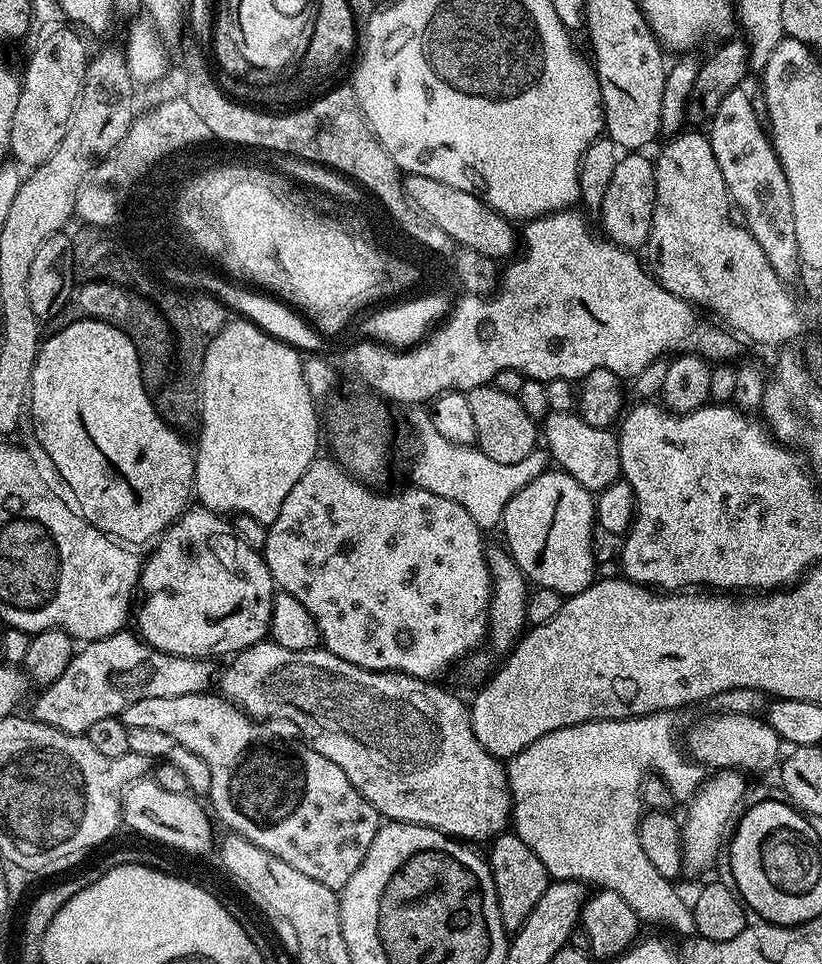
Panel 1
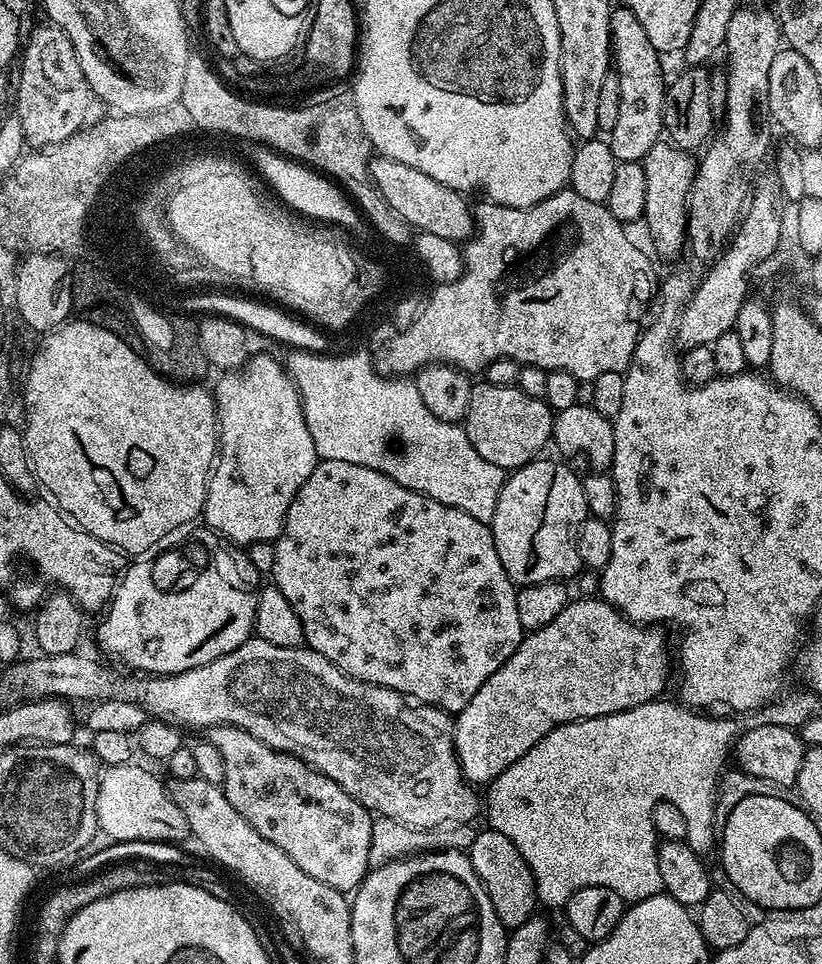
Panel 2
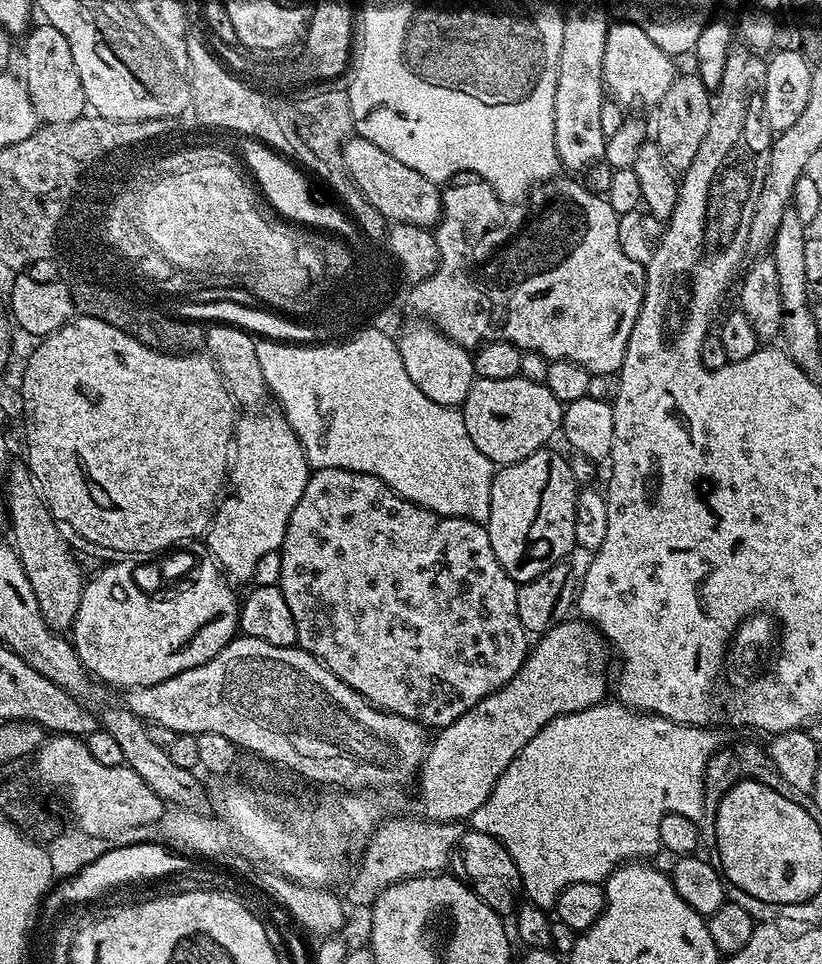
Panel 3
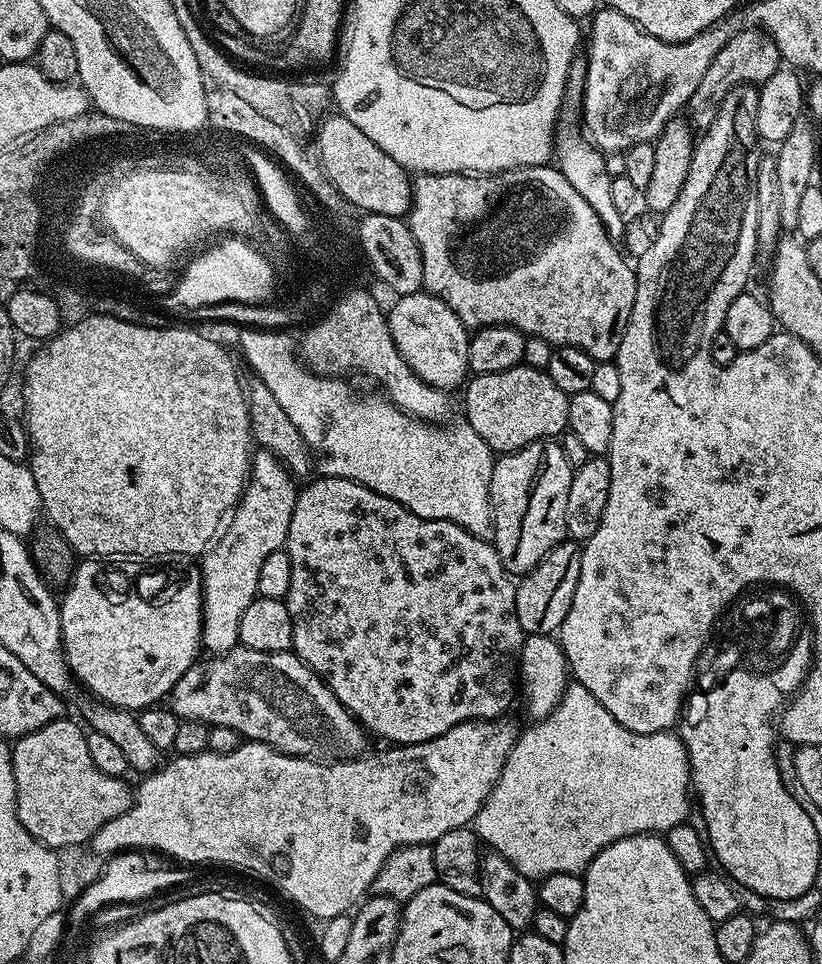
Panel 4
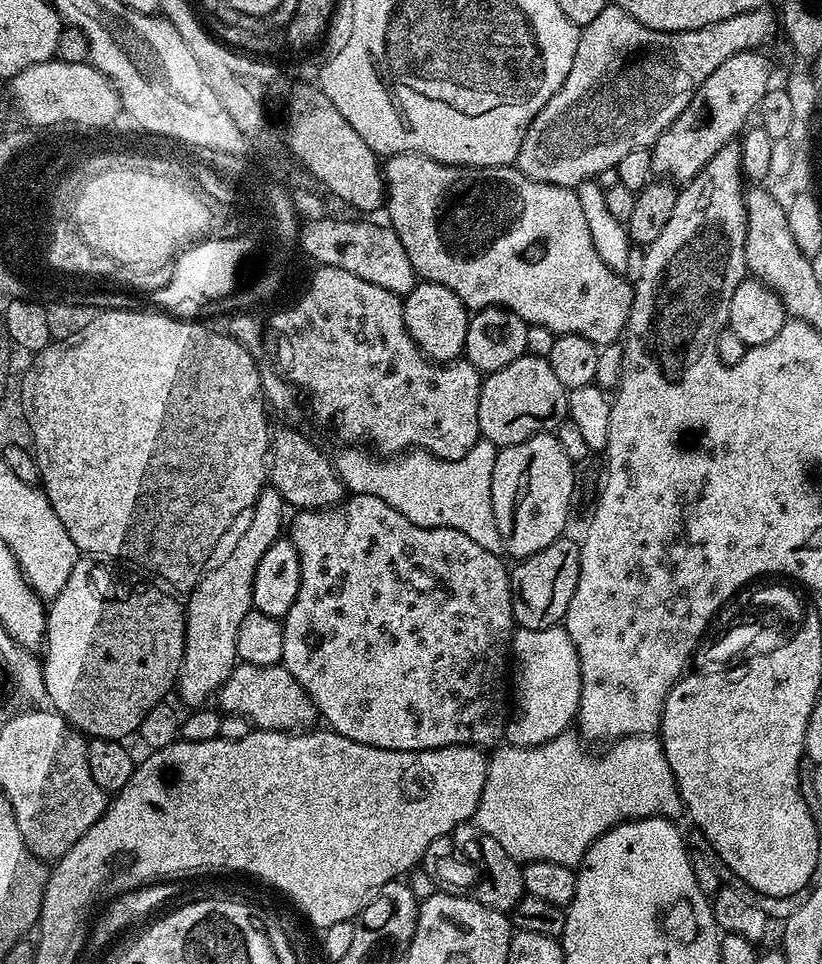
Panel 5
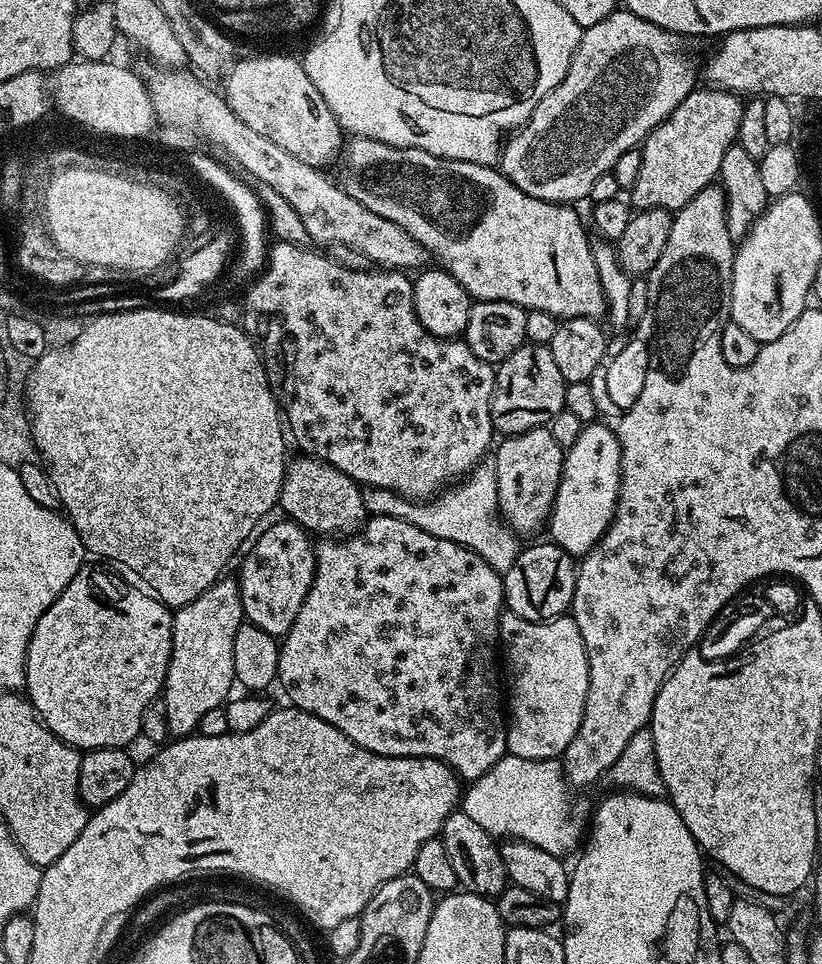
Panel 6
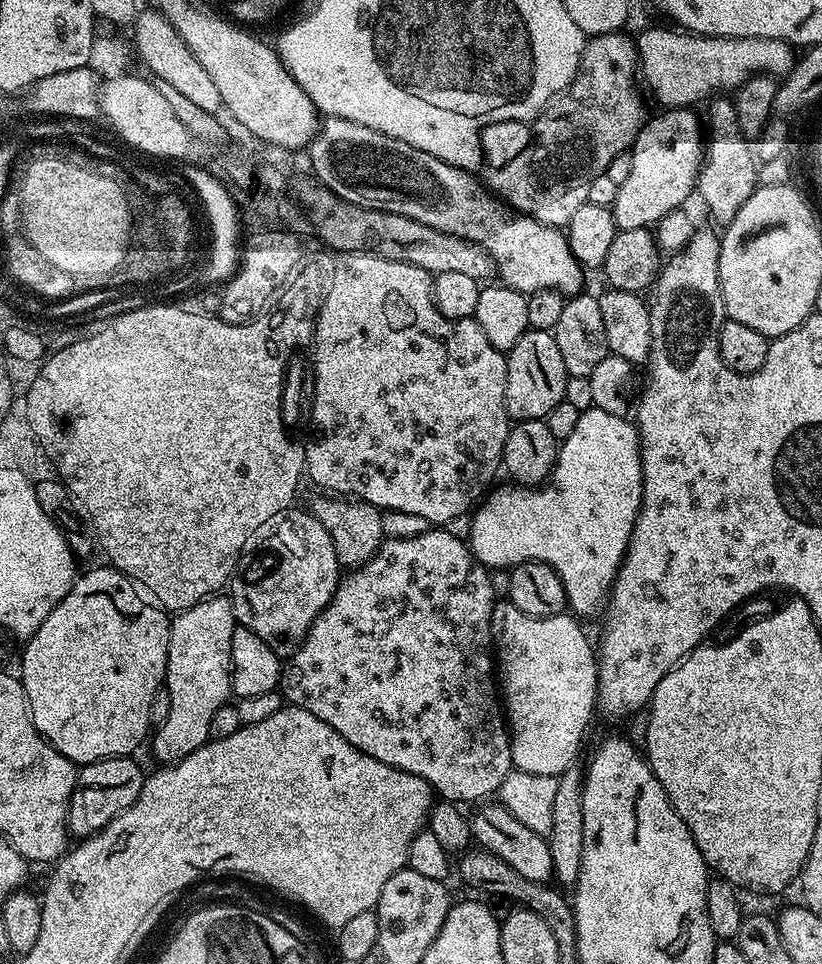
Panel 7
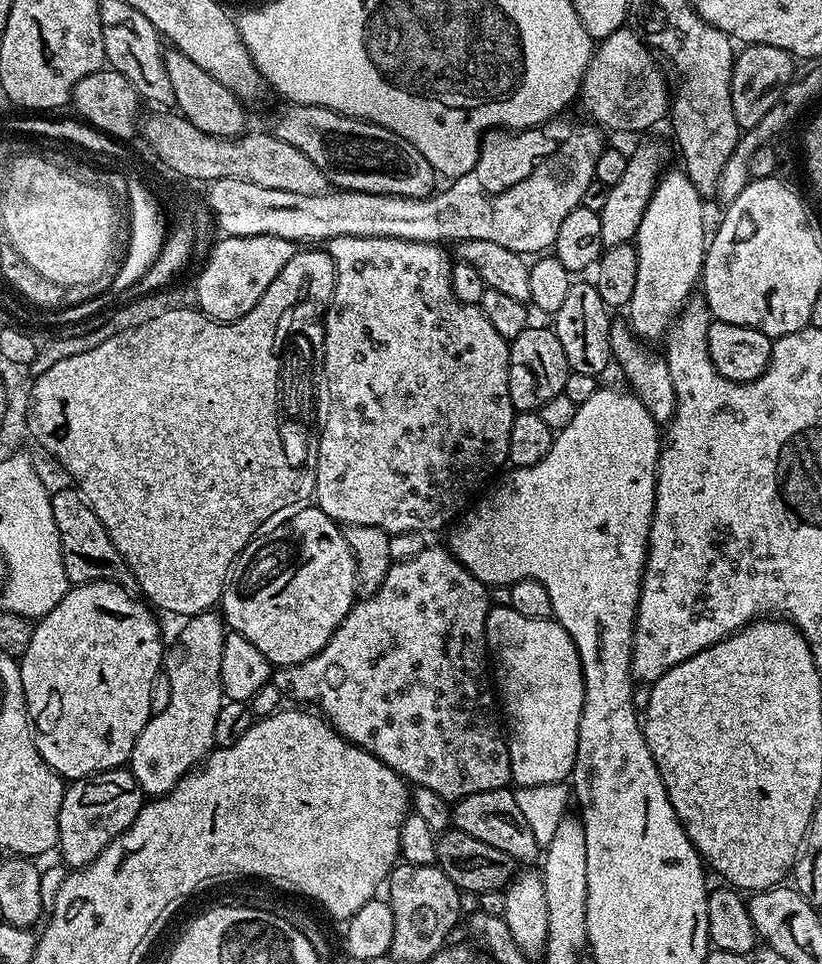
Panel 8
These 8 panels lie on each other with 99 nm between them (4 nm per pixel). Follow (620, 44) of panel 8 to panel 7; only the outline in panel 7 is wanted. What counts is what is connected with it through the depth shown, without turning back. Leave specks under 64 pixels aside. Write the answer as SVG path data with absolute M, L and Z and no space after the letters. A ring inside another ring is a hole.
M648 28L634 40L639 79L643 87L645 84L652 91L661 109L692 108L699 100L707 101L717 94L741 88L752 76L767 74L783 78L792 71L794 48L785 40L697 36L684 30L675 31Z

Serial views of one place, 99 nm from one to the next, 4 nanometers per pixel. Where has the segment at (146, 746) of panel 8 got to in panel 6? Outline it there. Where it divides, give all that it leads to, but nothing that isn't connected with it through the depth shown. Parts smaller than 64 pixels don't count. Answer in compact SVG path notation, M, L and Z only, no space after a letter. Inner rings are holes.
M221 578L215 580L194 602L175 609L172 617L172 657L166 670L162 699L168 730L173 737L183 738L193 735L199 729L202 717L209 710L221 707L229 699L236 684L234 674L234 634L238 634L238 626L245 623L244 607L239 583L235 579Z

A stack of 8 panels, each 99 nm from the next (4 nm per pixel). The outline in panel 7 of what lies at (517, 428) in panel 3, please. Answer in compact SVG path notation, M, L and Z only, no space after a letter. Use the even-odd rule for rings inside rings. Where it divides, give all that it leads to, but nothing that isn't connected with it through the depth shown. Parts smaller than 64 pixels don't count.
M529 330L518 338L518 342L506 353L508 369L506 370L506 410L513 421L543 420L558 406L558 402L564 400L564 391L569 375L566 370L566 362L562 362L562 350L558 350L558 342L552 332L537 332Z

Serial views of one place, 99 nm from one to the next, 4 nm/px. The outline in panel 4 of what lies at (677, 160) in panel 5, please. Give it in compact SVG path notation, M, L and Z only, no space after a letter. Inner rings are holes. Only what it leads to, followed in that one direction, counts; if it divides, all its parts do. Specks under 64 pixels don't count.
M747 28L737 36L731 36L726 46L718 50L714 62L710 62L710 70L706 70L702 82L698 82L698 90L694 90L692 99L686 105L687 111L692 111L691 123L700 130L709 128L716 116L716 109L724 100L724 93L734 90L739 84L764 84L766 78L779 72L781 67L780 51L778 46L774 46L774 38L759 28Z

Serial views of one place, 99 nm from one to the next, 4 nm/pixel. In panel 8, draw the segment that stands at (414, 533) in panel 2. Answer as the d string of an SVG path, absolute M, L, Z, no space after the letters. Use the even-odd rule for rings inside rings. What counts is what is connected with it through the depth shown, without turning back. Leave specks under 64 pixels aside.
M426 546L414 558L395 561L376 593L365 600L357 599L346 614L346 618L342 618L338 630L334 630L330 642L326 642L326 646L322 646L322 650L318 650L314 658L301 664L277 667L273 671L271 683L278 686L281 697L288 699L289 696L290 699L297 700L300 703L297 705L300 706L320 708L316 709L319 715L327 720L345 740L358 745L359 748L365 748L372 756L377 756L382 763L393 768L399 776L403 776L405 781L421 788L434 790L434 794L438 794L446 801L455 802L463 796L478 794L482 790L509 787L512 771L508 757L508 741L501 717L498 715L498 700L494 695L493 681L490 679L490 657L486 642L486 618L490 607L488 592L489 589L485 584L474 578L474 574L470 574L466 566L457 562L447 547Z

